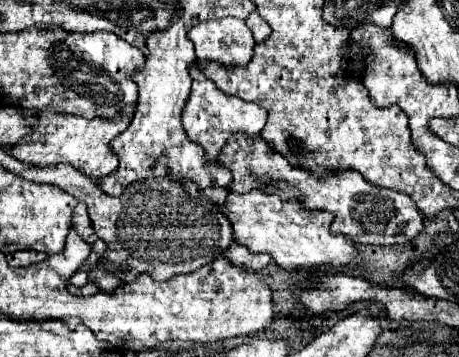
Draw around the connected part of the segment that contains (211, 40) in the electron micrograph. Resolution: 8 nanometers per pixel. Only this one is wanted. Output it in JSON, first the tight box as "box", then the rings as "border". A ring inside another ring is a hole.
{"box":[188,17,254,67],"border":[[[236,17],[210,19],[194,25],[188,39],[196,49],[196,63],[220,63],[230,67],[246,67],[254,53],[254,37],[246,21]]]}

